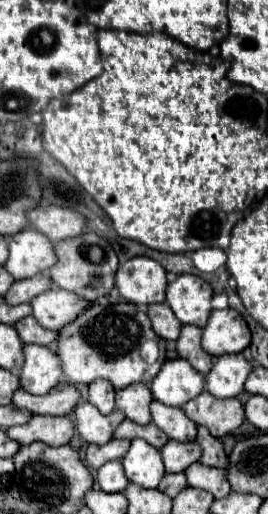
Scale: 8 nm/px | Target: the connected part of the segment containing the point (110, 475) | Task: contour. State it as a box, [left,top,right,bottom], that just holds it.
[96,461,128,493]

